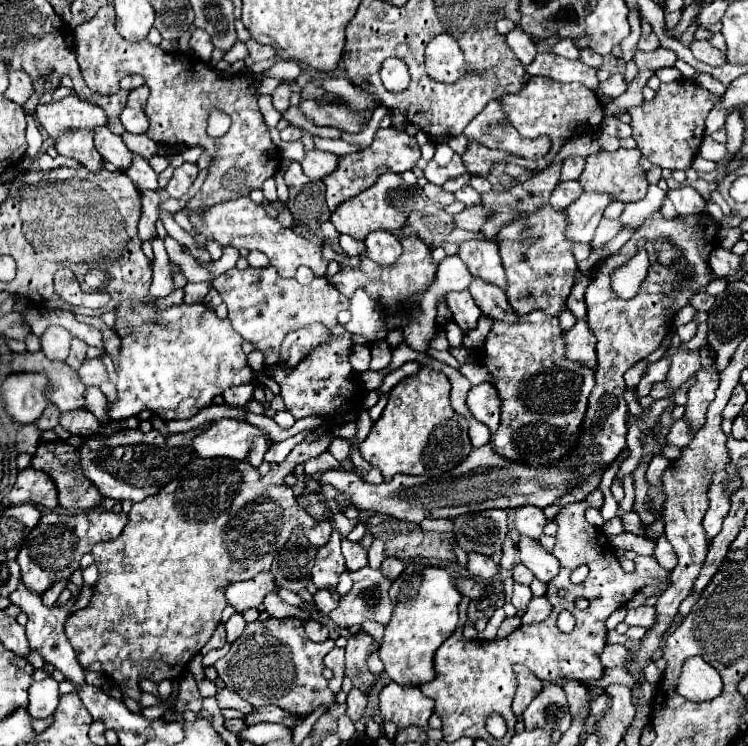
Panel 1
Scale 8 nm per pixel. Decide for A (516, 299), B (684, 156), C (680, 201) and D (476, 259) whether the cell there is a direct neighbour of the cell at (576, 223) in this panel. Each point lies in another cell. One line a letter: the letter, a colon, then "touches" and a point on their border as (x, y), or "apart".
A: touches (566, 227)
B: apart
C: apart
D: apart

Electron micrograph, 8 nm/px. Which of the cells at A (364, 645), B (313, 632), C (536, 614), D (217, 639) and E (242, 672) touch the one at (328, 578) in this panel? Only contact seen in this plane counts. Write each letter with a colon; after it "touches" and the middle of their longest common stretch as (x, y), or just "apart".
A: apart
B: apart
C: apart
D: apart
E: apart

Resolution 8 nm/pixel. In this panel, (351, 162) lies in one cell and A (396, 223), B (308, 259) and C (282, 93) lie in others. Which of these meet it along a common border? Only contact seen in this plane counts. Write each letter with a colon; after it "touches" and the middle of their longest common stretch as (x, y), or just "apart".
A: touches (367, 188)
B: apart
C: apart

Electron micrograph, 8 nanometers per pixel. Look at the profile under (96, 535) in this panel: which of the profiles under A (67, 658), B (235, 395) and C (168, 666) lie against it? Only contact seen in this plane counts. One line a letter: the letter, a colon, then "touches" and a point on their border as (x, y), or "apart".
A: touches (29, 588)
B: apart
C: touches (114, 537)

